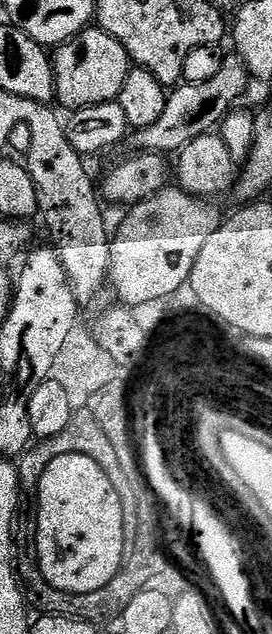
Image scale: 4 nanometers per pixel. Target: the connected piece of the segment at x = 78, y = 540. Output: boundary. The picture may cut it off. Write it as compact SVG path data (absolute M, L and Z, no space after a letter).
M61 452L53 455L41 473L42 482L36 491L38 500L38 534L36 558L50 586L76 596L91 596L111 582L126 564L126 537L124 534L124 507L118 498L118 490L110 486L106 470L82 454Z

